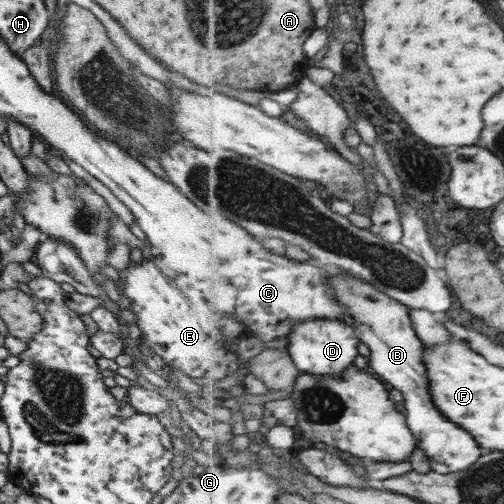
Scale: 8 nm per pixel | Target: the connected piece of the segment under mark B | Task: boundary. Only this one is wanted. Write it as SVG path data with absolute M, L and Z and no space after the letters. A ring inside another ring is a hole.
M340 274L332 276L330 281L340 303L346 304L344 307L348 309L348 313L356 317L356 328L362 334L362 341L371 349L371 370L405 394L409 425L419 438L419 446L430 458L432 470L448 474L474 466L476 460L482 458L484 450L474 435L446 418L444 411L436 405L432 395L430 371L424 363L427 345L416 334L411 310L408 310L406 304L392 298L392 295L386 294L362 277Z

